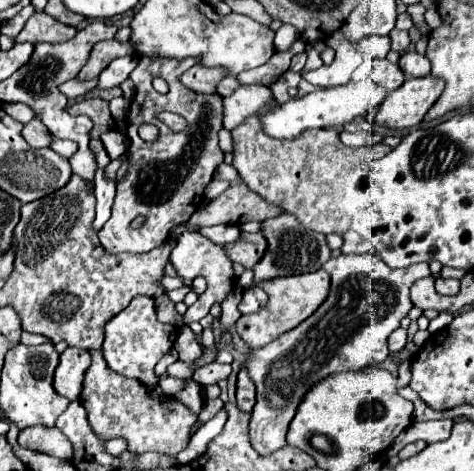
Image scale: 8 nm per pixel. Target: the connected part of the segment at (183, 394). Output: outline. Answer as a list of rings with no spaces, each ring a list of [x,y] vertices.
[[[191,381],[187,389],[179,391],[179,393],[175,395],[175,399],[177,399],[177,401],[181,401],[183,405],[187,405],[187,407],[189,407],[193,413],[199,413],[199,411],[201,411],[201,407],[203,407],[203,395],[201,395],[201,387],[199,387],[195,381]]]

